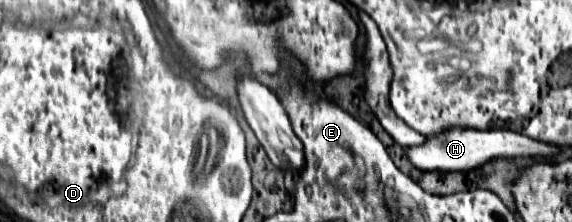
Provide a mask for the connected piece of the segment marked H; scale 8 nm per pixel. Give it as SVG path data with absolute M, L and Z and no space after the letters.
M444 128L436 136L426 136L426 142L420 146L404 148L410 164L418 170L472 170L482 166L492 158L516 158L516 156L552 156L556 148L552 144L544 144L532 140L524 134L512 130L474 130L474 128Z

